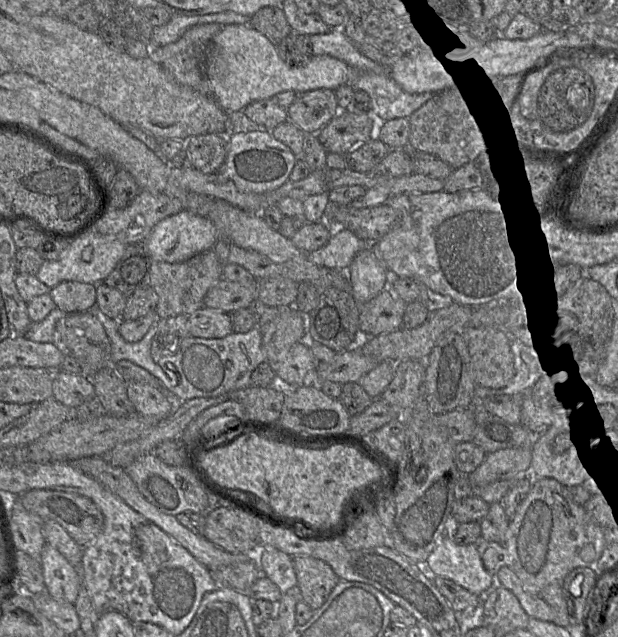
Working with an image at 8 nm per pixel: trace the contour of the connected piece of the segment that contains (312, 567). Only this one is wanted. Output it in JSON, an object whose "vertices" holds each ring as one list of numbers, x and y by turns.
{"vertices":[[294,556,300,599,312,610,319,609,339,582,339,577,324,561,310,556]]}

